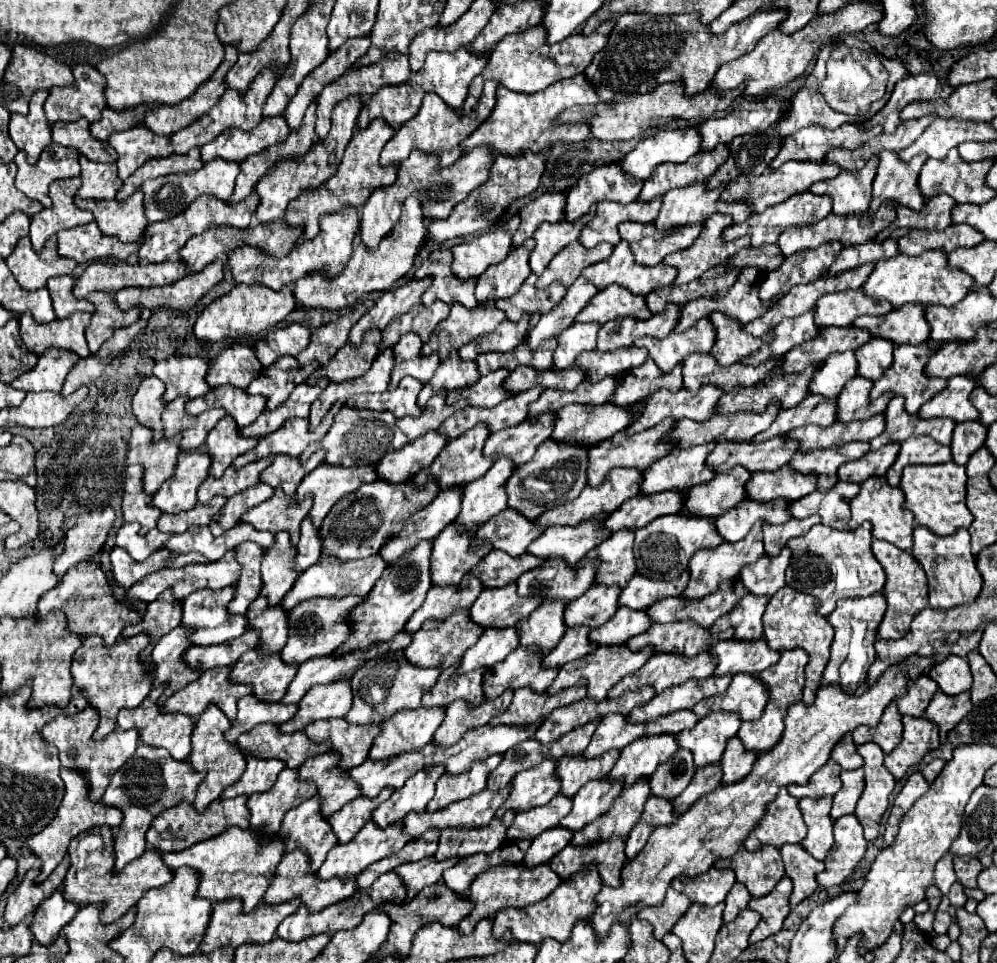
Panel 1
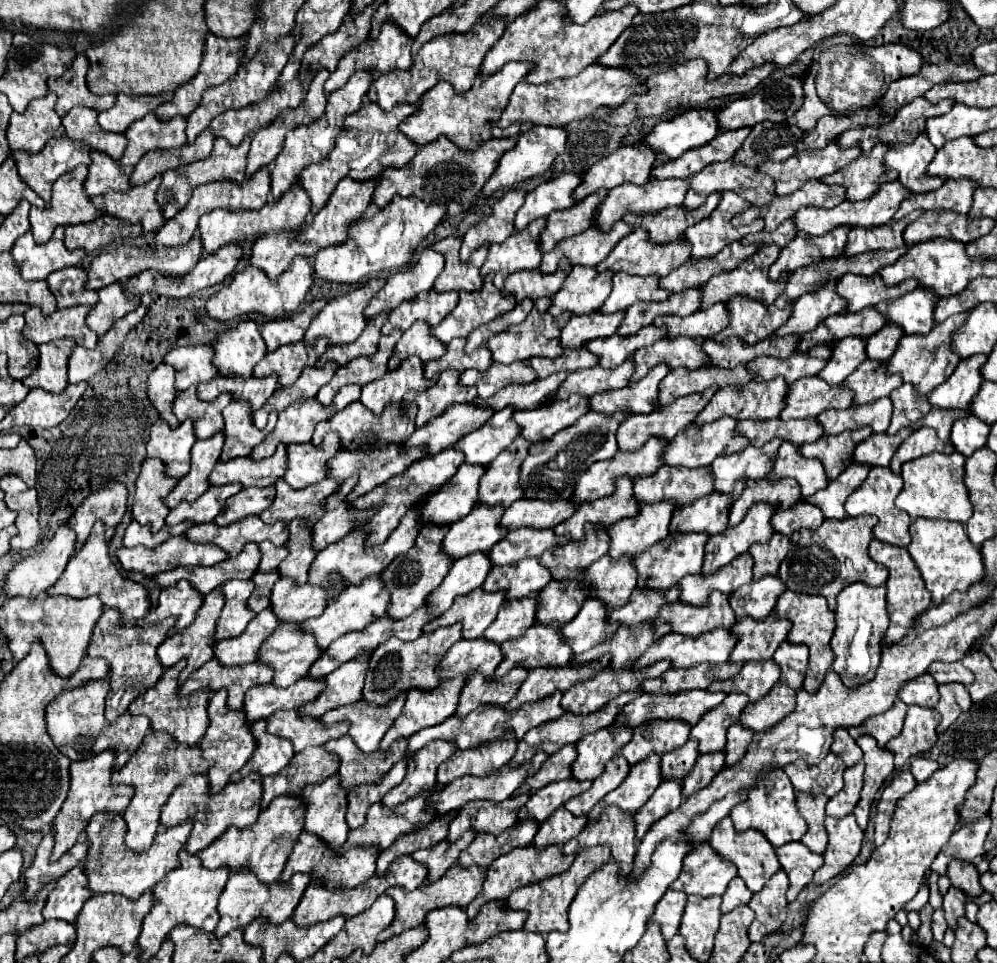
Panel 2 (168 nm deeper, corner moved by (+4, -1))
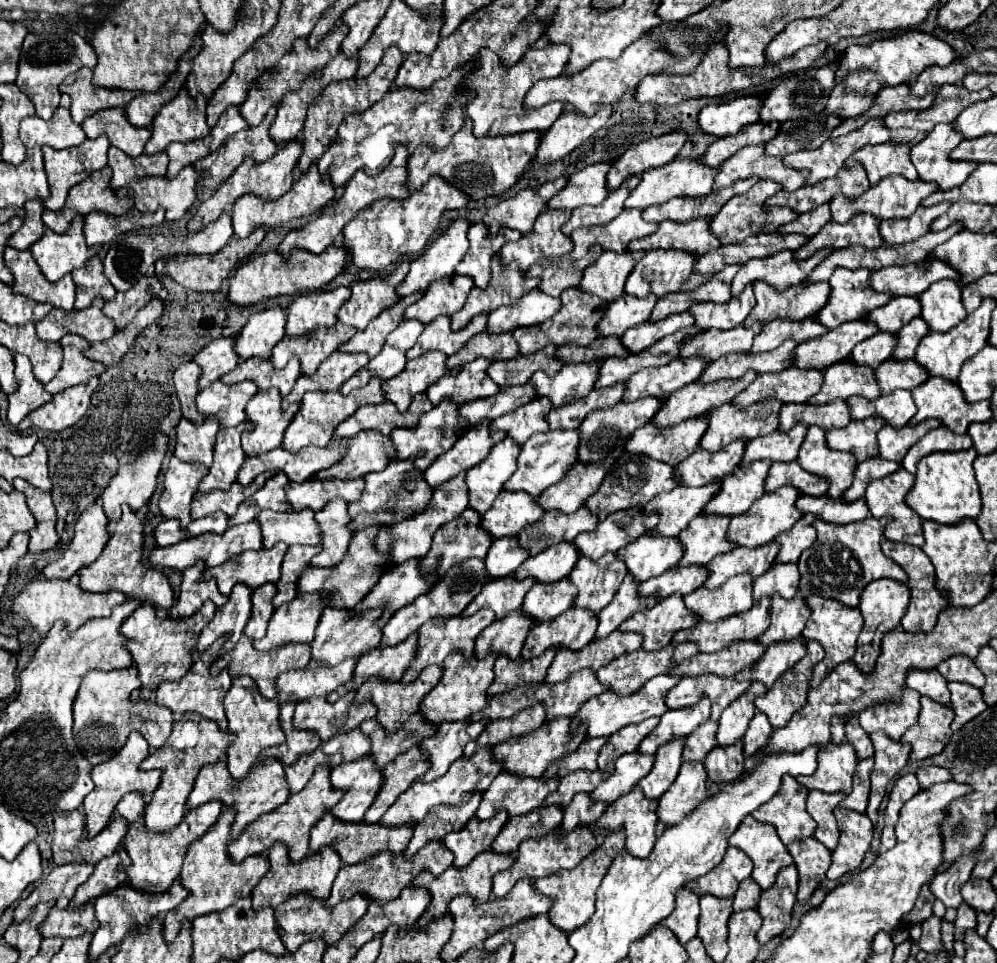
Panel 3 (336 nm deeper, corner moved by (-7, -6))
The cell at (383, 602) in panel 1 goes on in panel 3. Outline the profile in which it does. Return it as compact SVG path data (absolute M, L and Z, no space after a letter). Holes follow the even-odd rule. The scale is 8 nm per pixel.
M468 507L458 519L442 525L434 535L432 549L422 559L422 569L432 571L434 565L440 563L438 577L442 577L456 561L468 557L484 559L492 539L482 527L478 527L478 523L482 523L482 513Z

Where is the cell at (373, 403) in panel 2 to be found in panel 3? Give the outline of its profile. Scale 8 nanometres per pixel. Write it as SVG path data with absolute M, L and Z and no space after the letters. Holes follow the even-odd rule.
M430 351L422 353L418 359L408 361L406 369L400 375L388 379L382 389L386 393L386 399L390 399L398 411L406 411L414 395L424 393L426 387L448 373L450 369L446 367L446 355Z

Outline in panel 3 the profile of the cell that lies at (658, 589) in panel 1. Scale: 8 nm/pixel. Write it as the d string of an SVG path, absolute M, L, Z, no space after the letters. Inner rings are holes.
M700 515L690 521L686 531L678 535L684 543L684 557L678 567L688 565L706 565L716 555L734 549L734 543L726 539L726 531L732 517L726 515Z

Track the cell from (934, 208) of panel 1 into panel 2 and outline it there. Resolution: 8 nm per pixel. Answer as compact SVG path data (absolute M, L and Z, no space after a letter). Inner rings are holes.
M947 180L939 190L927 194L915 194L901 202L897 210L897 218L907 216L913 210L927 210L927 212L941 212L951 210L957 214L967 214L973 202L973 192L977 184L971 180Z

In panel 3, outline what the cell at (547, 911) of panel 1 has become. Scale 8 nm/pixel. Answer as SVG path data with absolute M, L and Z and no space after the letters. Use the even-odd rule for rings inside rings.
M610 831L604 839L604 843L600 847L596 847L584 861L580 861L574 869L566 869L566 871L556 871L556 875L548 875L542 879L534 881L534 887L544 893L544 895L552 895L552 909L550 909L550 921L562 929L562 931L574 931L578 929L582 923L586 923L590 919L590 915L594 915L594 901L596 901L596 889L600 885L600 881L604 879L606 871L610 869L610 863L614 861L614 857L624 849L624 831Z

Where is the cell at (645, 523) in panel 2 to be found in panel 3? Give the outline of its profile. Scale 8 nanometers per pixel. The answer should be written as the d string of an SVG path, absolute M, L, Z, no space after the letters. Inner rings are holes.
M708 483L706 487L676 487L658 495L658 499L646 505L648 511L660 513L660 523L654 531L666 537L678 537L678 533L688 527L690 519L702 515L718 487L720 483Z

